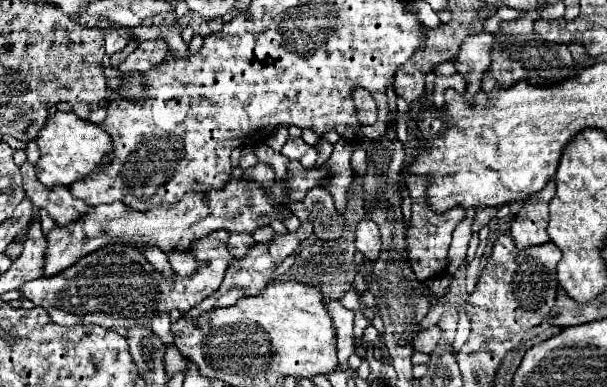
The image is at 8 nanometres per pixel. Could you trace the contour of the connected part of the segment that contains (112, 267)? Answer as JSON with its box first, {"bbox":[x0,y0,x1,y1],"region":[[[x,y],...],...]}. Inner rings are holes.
{"bbox":[21,229,233,329],"region":[[[219,229],[193,241],[189,251],[197,261],[197,271],[189,277],[181,277],[177,273],[167,277],[147,261],[141,249],[115,243],[81,257],[75,265],[53,277],[27,281],[27,285],[21,285],[21,293],[37,307],[43,307],[59,325],[71,327],[95,323],[115,329],[141,327],[143,321],[151,321],[155,315],[171,313],[173,309],[185,313],[219,289],[225,269],[233,259],[227,249],[227,237],[229,233]]]}

